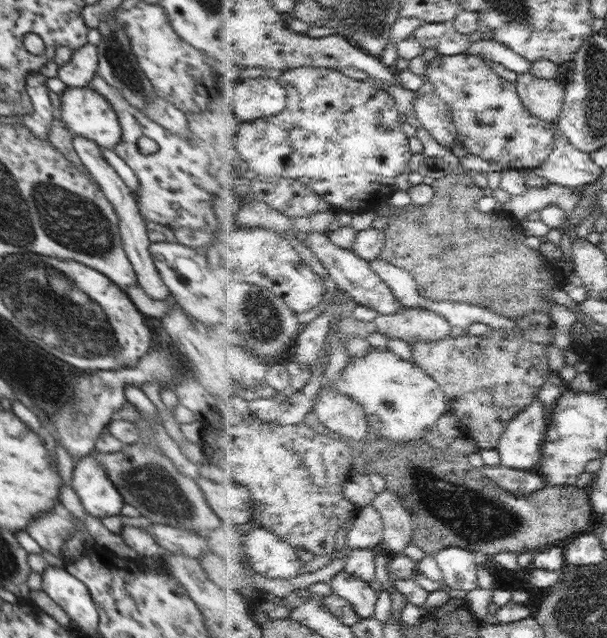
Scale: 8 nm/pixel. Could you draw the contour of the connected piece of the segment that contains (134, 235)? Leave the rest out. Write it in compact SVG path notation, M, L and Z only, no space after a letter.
M75 136L73 137L73 146L76 155L80 157L80 161L82 161L84 167L86 167L91 176L95 178L95 181L104 192L106 199L114 206L119 219L121 242L127 258L134 268L139 287L141 287L152 300L162 301L167 299L171 293L159 277L157 267L154 265L151 253L149 252L151 242L148 240L148 235L146 234L146 221L139 212L134 193L132 193L131 189L122 181L122 178L116 173L116 170L104 159L103 151L97 143L85 137Z

